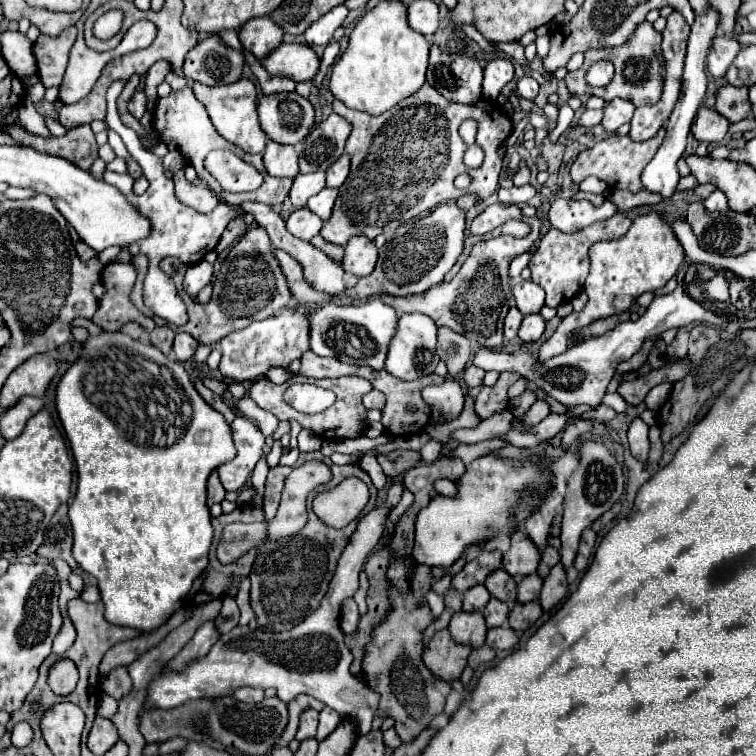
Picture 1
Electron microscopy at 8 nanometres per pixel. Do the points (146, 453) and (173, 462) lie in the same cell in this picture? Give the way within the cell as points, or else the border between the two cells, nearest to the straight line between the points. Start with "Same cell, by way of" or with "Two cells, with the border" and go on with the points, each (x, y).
Same cell, by way of (160, 456)

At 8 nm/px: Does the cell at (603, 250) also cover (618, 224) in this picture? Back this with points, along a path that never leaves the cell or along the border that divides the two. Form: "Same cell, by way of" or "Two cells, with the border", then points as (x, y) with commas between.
Two cells, with the border (583, 290), (584, 283), (589, 275), (590, 247), (598, 241), (619, 239), (622, 235), (626, 234), (630, 225), (632, 225), (632, 220)

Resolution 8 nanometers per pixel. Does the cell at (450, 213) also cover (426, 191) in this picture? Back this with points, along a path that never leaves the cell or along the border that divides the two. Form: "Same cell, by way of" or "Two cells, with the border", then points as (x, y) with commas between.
Two cells, with the border (401, 224), (405, 223), (406, 221), (411, 221), (412, 219), (425, 216), (425, 214), (431, 213), (436, 207), (438, 207), (438, 205), (456, 202)

